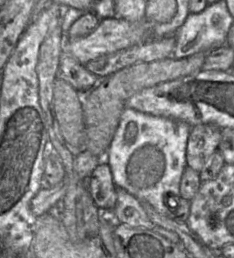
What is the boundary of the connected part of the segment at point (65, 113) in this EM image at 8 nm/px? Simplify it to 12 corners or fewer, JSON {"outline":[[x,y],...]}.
{"outline":[[207,52],[136,63],[87,93],[62,76],[53,106],[69,145],[105,158],[125,101],[196,74]]}

